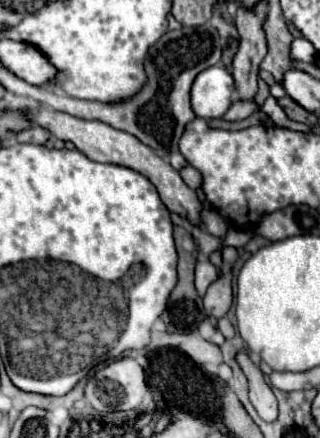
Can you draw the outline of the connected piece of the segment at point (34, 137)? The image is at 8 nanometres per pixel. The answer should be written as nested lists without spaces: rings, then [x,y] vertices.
[[[32,126],[28,130],[22,130],[16,138],[18,142],[24,142],[24,144],[46,144],[48,140],[52,140],[52,134],[46,128]]]

